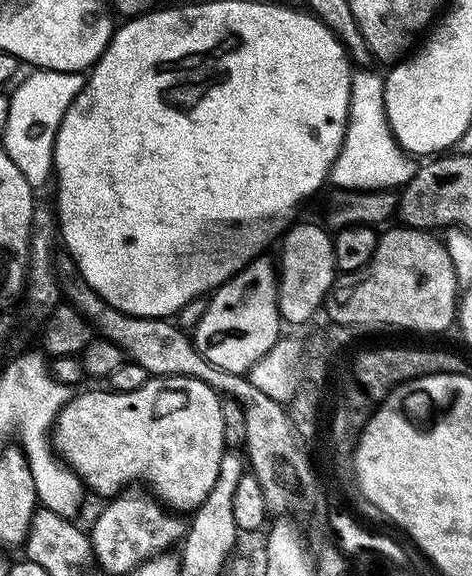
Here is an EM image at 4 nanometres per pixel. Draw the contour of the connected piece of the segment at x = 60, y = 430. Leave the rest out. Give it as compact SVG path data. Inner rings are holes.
M157 377L149 383L145 383L145 387L141 387L141 391L133 391L132 393L104 391L104 393L83 393L80 397L78 394L72 396L71 402L60 411L58 419L55 420L53 426L53 449L59 460L72 473L77 474L83 480L84 486L90 492L92 489L99 497L105 497L104 499L116 498L124 491L138 486L138 481L144 481L148 485L146 488L168 510L174 511L179 515L191 515L201 507L201 503L205 503L205 499L209 499L209 491L213 491L213 486L217 484L217 475L221 475L221 459L229 449L227 440L225 439L223 403L224 398L220 394L213 392L208 385L201 383L197 379L189 379L188 377Z

